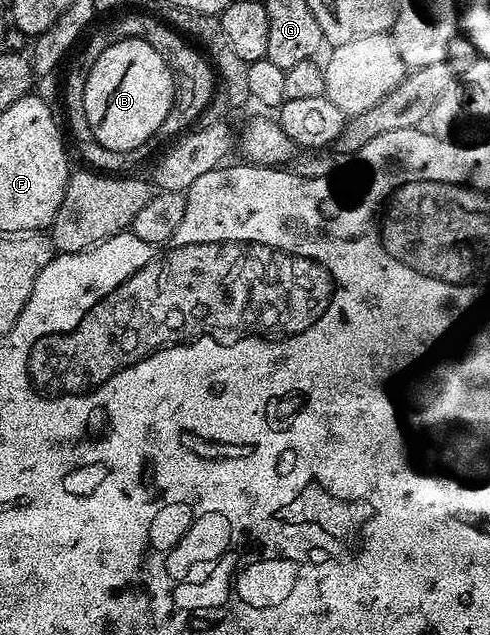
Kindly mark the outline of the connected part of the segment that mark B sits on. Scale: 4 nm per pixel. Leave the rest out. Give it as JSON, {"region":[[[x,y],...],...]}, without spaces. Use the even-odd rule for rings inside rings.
{"region":[[[121,38],[116,41],[94,60],[89,74],[84,75],[85,90],[79,106],[81,110],[85,109],[85,122],[100,149],[134,152],[152,134],[156,135],[163,120],[167,120],[170,108],[175,105],[175,79],[163,56],[159,56],[159,52],[151,48],[151,44],[141,38]]]}

